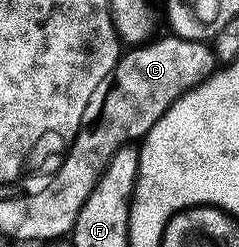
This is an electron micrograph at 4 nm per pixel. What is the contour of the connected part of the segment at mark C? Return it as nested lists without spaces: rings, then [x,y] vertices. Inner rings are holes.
[[[172,37],[171,42],[152,40],[136,45],[122,55],[115,66],[111,91],[102,95],[99,115],[95,123],[84,125],[70,142],[62,155],[63,163],[54,174],[63,182],[83,182],[83,186],[94,188],[97,180],[105,172],[109,160],[122,146],[147,137],[153,124],[178,98],[199,83],[210,78],[217,69],[215,51],[206,41],[190,42],[187,38]],[[115,82],[115,83],[114,83]],[[136,138],[136,139],[135,139]]]

